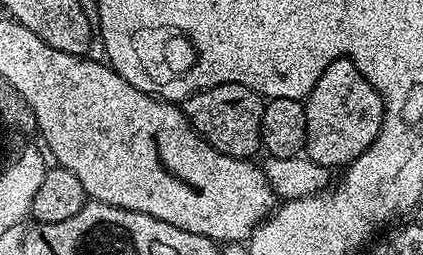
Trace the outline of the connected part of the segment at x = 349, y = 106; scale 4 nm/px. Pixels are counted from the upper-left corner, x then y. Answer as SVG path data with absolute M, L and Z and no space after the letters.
M336 58L304 99L307 140L304 153L315 164L344 168L353 162L381 134L385 105L381 93L359 72L349 58Z

